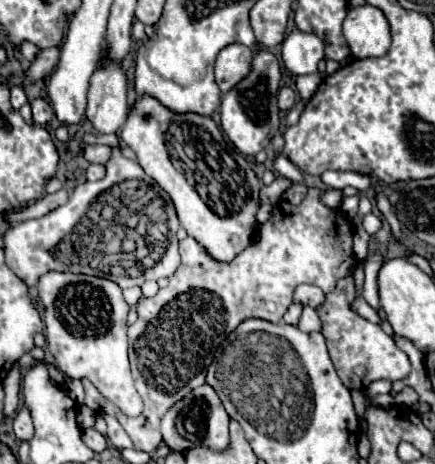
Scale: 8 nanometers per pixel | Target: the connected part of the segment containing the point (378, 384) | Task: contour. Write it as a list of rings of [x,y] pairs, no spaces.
[[[376,380],[372,382],[368,388],[366,388],[366,408],[373,406],[372,400],[382,394],[382,392],[390,392],[392,390],[392,384],[388,380]]]

